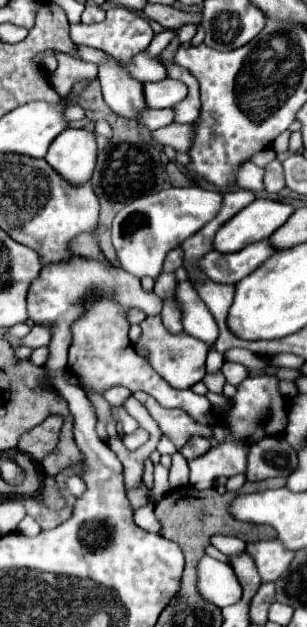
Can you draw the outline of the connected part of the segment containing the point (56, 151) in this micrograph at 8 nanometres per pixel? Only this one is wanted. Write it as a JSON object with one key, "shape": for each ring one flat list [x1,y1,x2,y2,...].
{"shape":[[67,129,51,143,45,161,59,169,67,181,89,179,97,161,95,133,87,129]]}

